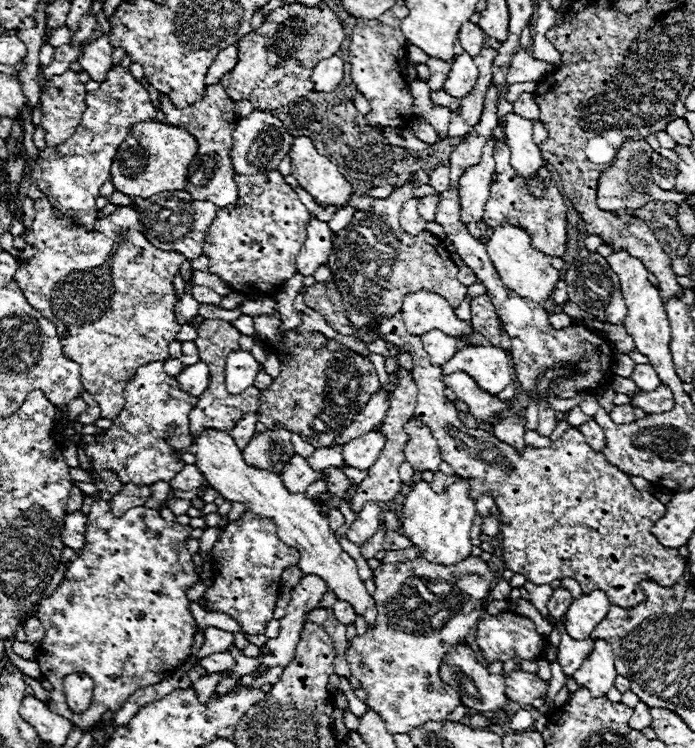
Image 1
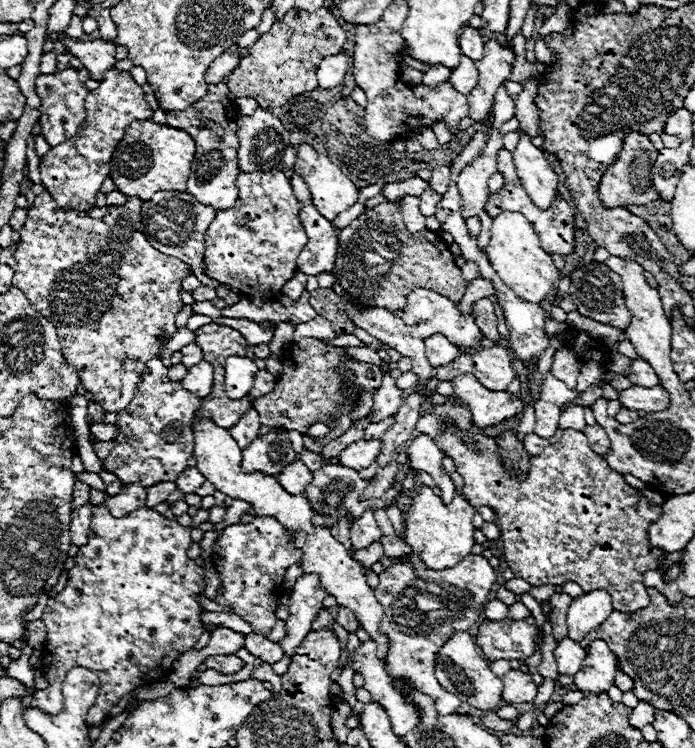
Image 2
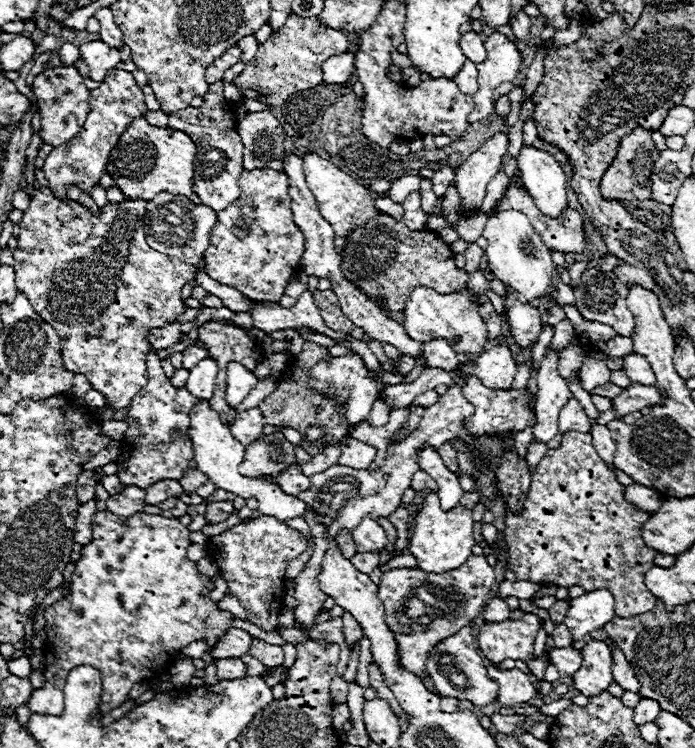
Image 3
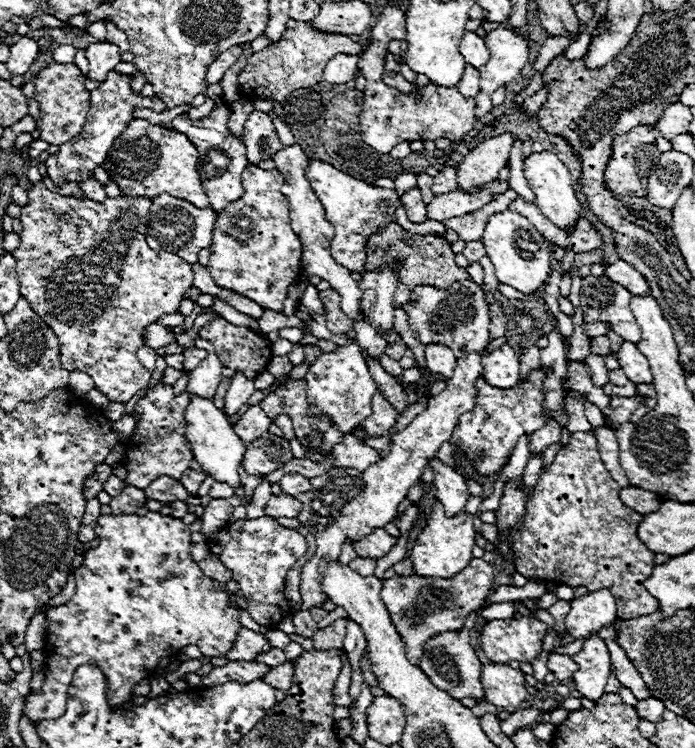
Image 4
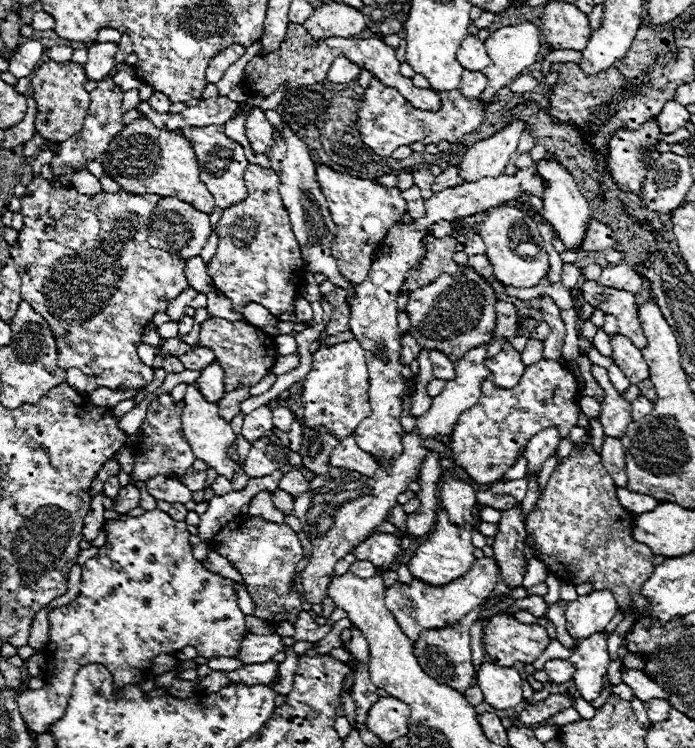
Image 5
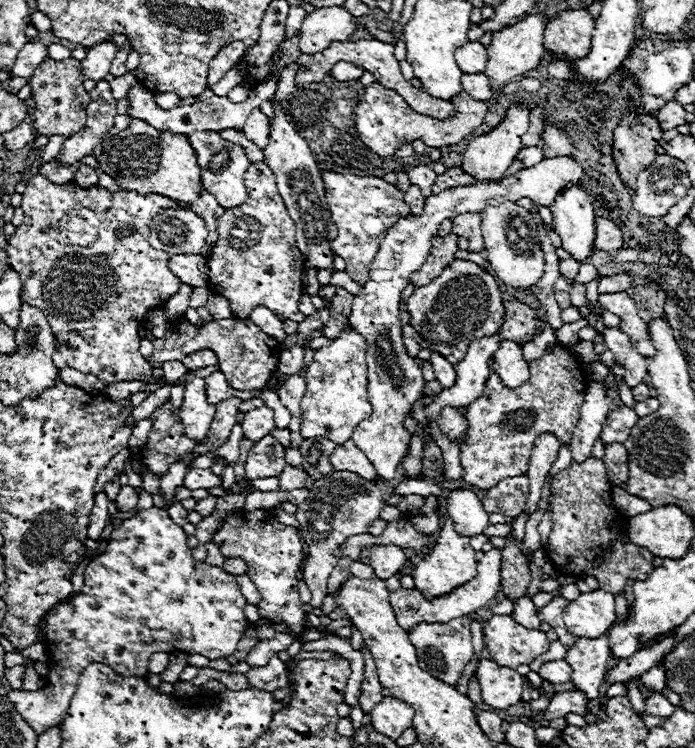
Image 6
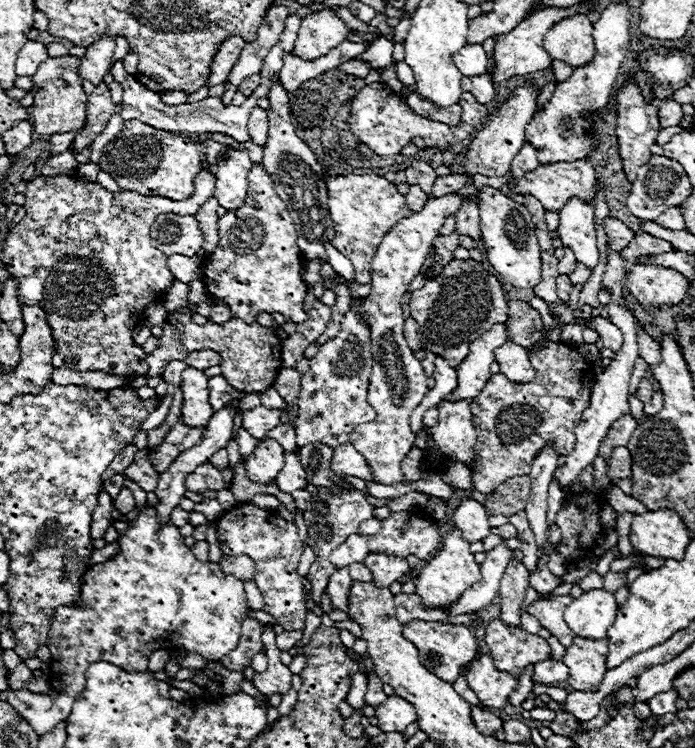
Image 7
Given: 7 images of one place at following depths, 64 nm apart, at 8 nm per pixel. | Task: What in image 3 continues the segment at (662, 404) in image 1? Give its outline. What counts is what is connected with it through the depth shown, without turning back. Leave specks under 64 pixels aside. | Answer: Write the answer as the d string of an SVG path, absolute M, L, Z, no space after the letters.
M632 384L626 392L612 398L612 406L616 410L618 420L622 420L632 410L642 410L646 406L660 404L660 394L656 388L644 388L642 384Z

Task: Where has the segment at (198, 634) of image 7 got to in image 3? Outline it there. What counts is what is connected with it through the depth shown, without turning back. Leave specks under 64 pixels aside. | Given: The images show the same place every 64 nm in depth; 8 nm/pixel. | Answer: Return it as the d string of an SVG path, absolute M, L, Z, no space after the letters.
M96 512L94 516L94 522L92 522L92 542L88 542L84 548L82 548L82 556L80 560L76 562L76 570L72 574L72 586L70 586L70 594L68 596L62 596L58 602L54 602L52 606L48 606L44 618L46 618L46 642L44 642L44 676L46 676L46 682L42 688L38 690L32 690L32 696L28 698L28 708L32 714L46 714L46 716L60 716L60 712L64 712L64 684L66 684L66 678L70 674L70 670L74 670L76 666L80 664L88 664L88 666L94 666L96 670L100 670L102 674L102 700L100 700L100 712L106 714L110 712L112 708L120 706L122 702L126 702L128 698L128 692L134 684L140 684L140 682L146 682L146 680L152 680L152 678L158 678L166 666L172 662L170 658L174 658L184 646L188 646L190 642L194 640L206 640L208 642L208 650L212 650L216 646L216 640L220 640L220 636L224 636L224 632L228 632L228 628L232 628L232 614L230 612L224 612L218 608L218 602L214 602L210 598L210 592L214 590L214 582L204 576L198 568L196 568L196 562L188 560L186 556L186 550L188 546L192 544L190 542L190 530L180 524L178 518L164 518L160 514L144 514L144 512L136 512L134 516L130 518L120 518L120 516L114 516L112 512Z

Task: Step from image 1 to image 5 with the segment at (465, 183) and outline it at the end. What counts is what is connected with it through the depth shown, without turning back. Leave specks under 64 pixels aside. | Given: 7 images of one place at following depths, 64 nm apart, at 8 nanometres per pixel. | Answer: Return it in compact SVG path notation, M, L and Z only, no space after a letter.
M516 118L494 136L484 138L474 146L470 146L460 164L460 172L462 172L460 176L466 182L500 176L518 148L518 140L522 132L524 132L524 120Z

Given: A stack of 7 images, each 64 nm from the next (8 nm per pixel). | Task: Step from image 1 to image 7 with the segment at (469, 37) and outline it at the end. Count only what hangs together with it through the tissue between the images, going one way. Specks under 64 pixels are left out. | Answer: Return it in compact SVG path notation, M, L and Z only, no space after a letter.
M466 44L458 52L454 52L452 60L454 60L456 68L460 68L460 72L464 76L486 74L488 58L486 58L486 52L484 52L482 44Z

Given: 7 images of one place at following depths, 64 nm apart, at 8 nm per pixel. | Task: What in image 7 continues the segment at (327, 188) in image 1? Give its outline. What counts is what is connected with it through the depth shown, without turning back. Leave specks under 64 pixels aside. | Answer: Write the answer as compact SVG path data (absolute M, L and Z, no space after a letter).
M350 174L350 176L328 176L328 210L336 228L336 236L332 240L334 248L350 258L356 280L360 284L370 282L372 274L372 258L378 250L380 240L390 232L400 220L412 216L414 212L404 204L404 196L398 194L392 182L378 174Z

